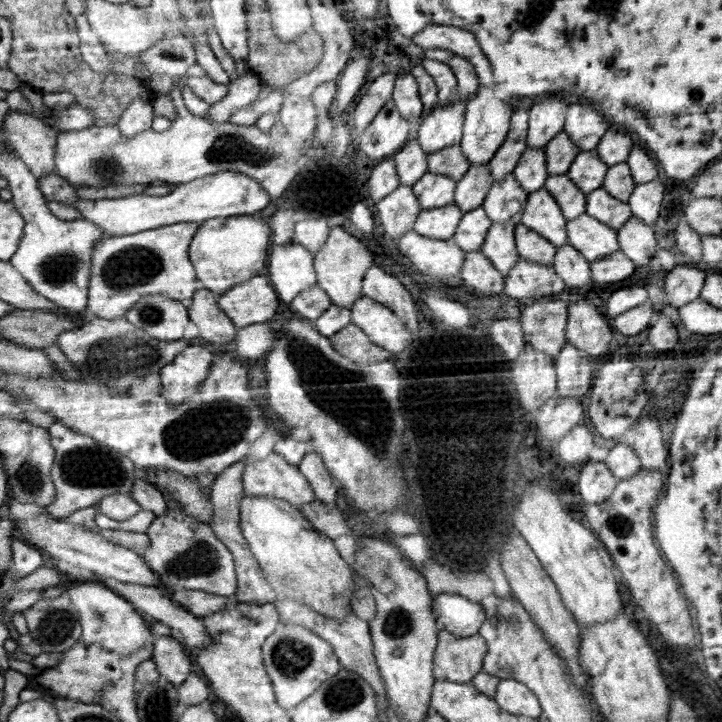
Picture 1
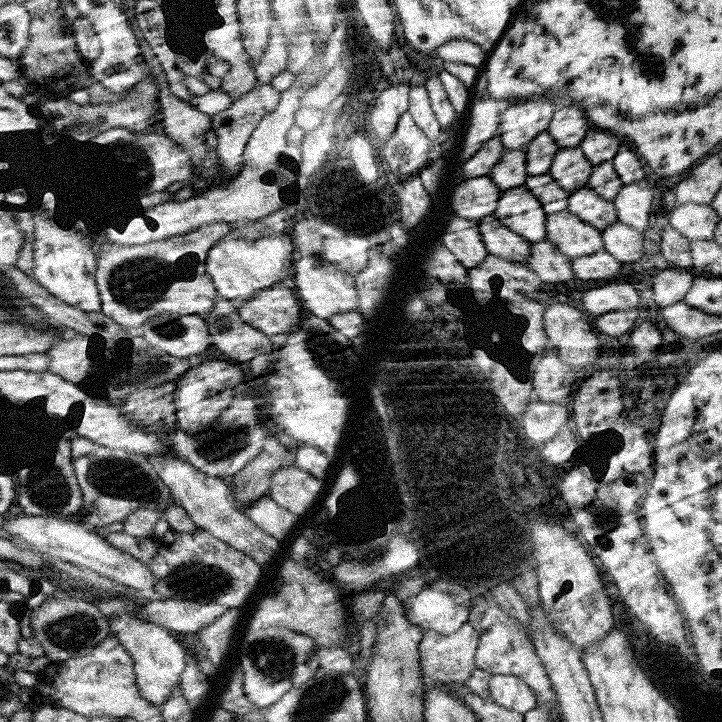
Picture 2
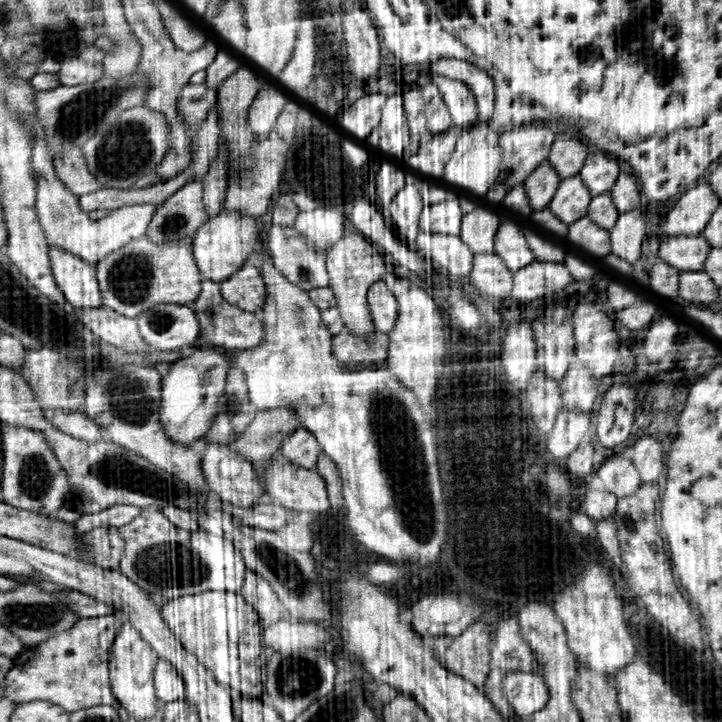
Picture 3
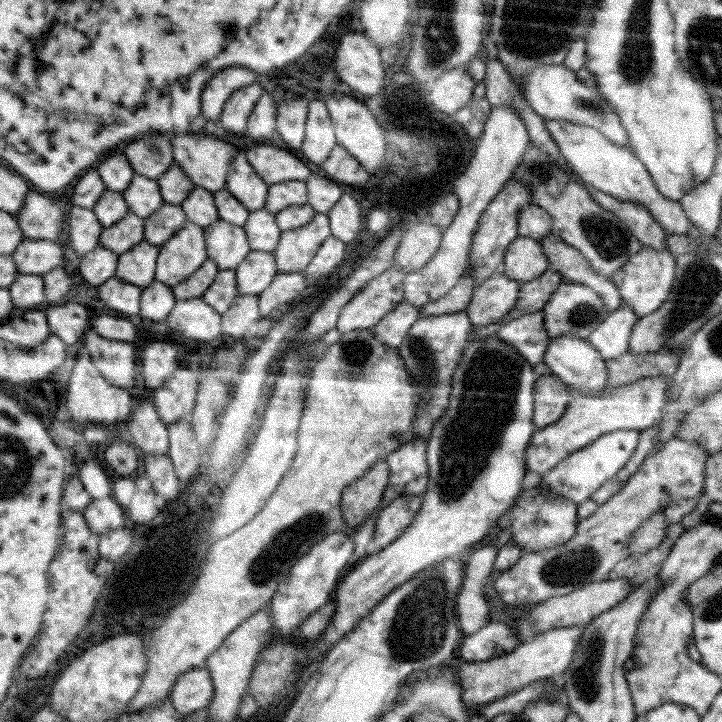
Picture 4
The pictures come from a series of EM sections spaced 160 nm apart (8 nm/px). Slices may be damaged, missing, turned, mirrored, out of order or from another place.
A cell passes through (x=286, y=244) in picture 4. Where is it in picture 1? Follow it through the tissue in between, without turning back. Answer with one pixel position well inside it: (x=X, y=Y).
(x=441, y=224)

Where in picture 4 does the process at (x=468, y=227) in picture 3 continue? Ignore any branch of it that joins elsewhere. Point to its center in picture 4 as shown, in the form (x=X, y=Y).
(x=257, y=271)

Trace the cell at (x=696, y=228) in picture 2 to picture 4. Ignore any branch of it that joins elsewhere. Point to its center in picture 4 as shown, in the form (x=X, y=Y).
(x=38, y=257)

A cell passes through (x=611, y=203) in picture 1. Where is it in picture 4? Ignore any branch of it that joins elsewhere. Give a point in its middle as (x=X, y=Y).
(x=119, y=238)

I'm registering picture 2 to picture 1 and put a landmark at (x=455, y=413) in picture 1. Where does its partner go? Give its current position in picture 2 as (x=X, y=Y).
(x=428, y=401)

